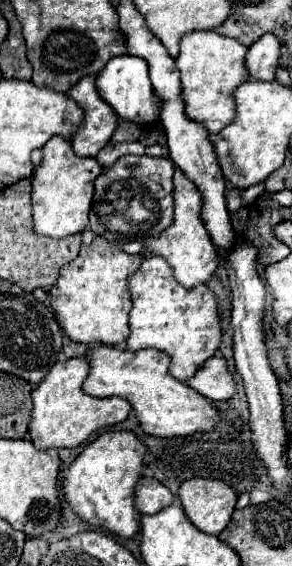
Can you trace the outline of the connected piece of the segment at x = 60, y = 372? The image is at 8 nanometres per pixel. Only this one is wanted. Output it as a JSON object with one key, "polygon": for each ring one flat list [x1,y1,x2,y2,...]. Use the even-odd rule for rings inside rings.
{"polygon":[[69,358,65,362,55,362,51,370,45,374,43,382,31,392,33,398,33,412,29,434,31,442,39,450,47,448,75,448,83,444,93,432,99,428,115,426,123,422,131,410,131,404,123,398,93,398,81,390,83,380,87,378,89,364,83,358]]}

